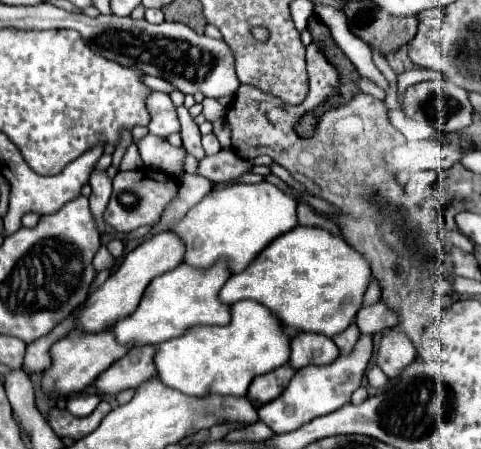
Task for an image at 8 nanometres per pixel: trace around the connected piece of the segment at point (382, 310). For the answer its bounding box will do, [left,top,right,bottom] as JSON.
[356,298,400,334]

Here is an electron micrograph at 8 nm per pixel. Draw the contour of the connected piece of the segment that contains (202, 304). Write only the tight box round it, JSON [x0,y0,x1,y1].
[110,264,230,346]

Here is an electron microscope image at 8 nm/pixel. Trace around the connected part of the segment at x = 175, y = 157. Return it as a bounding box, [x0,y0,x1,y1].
[138,134,184,178]

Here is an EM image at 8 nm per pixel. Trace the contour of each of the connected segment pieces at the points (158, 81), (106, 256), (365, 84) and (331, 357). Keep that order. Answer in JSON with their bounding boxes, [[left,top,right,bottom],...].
[[144,76,176,94],[92,245,115,273],[358,77,385,100],[290,332,338,370]]

